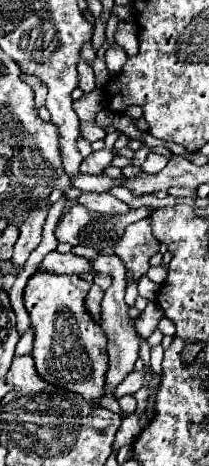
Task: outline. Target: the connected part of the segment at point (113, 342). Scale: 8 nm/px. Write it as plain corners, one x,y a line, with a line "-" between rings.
99,253
97,259
91,261
91,267
95,271
107,271
111,277
113,277
113,285
105,291
105,297
103,297
103,315
101,315
101,327
107,335
107,355
109,355
109,369
105,373
105,393
107,395
113,395
117,385
133,371
133,365
139,357
139,337
135,333
135,325
127,313
127,305
123,301
123,295
125,295
125,287
127,287
127,281
125,281
125,267
121,263
121,259
117,259
117,255
105,255
105,253

